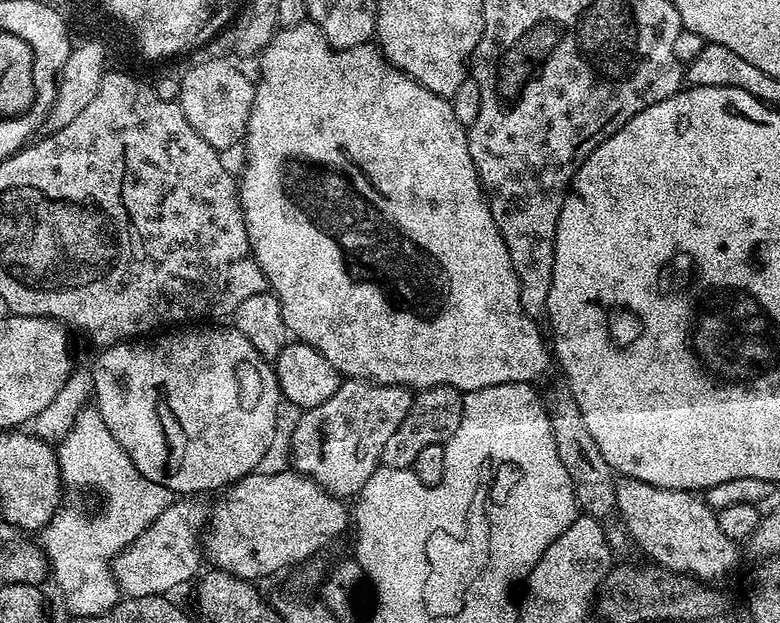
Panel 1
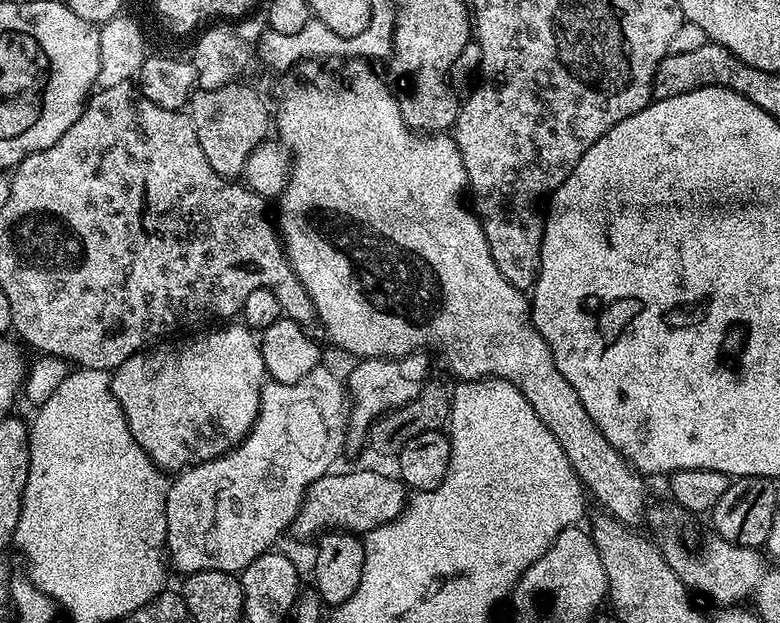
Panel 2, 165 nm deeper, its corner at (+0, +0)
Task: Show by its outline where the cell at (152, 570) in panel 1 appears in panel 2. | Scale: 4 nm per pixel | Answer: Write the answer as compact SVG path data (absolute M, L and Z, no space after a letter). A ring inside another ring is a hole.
M318 366L310 370L306 378L302 378L293 384L277 384L275 382L265 383L262 394L260 395L260 412L256 416L256 421L248 437L237 444L231 452L226 452L222 456L215 456L212 460L202 460L195 466L189 466L179 473L168 485L168 497L166 498L166 556L180 574L191 572L205 572L206 570L218 570L219 572L231 572L239 574L244 571L254 558L258 558L263 552L269 551L272 544L283 532L287 533L291 529L292 523L300 512L300 506L304 502L304 497L308 494L308 487L318 478L329 475L333 471L332 463L343 453L346 448L346 437L348 425L350 423L350 396L346 391L346 384L343 379L339 380L330 369L325 366Z

